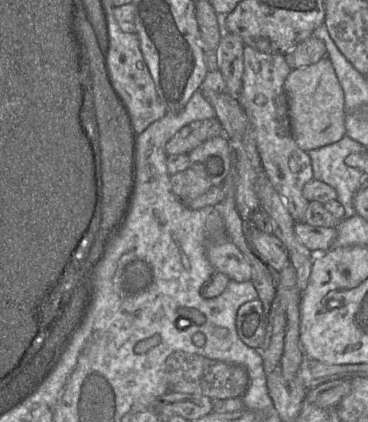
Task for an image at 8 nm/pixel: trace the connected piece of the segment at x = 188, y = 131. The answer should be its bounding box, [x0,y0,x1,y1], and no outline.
[165,117,223,156]

